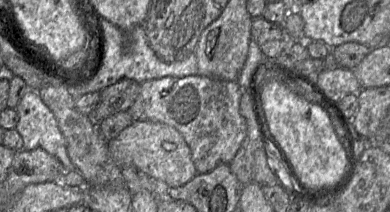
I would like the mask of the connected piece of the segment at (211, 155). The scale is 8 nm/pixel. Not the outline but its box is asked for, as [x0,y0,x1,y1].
[127,75,247,174]

